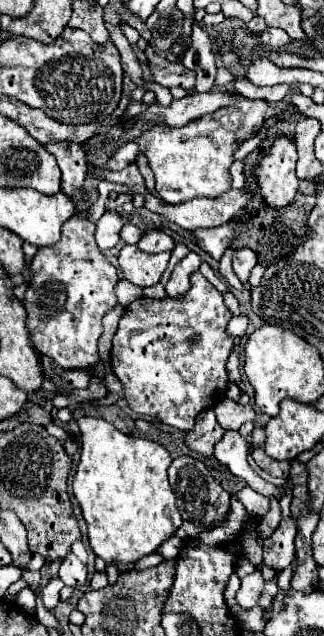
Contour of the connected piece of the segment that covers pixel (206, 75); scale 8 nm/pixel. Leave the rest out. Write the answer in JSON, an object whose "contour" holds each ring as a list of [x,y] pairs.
{"contour":[[[192,19],[192,43],[188,51],[182,57],[182,63],[192,69],[196,75],[196,91],[212,91],[214,79],[216,79],[216,59],[212,53],[214,39],[208,35],[208,31]]]}

